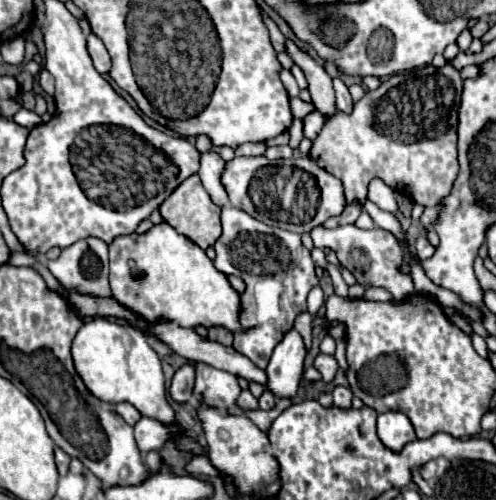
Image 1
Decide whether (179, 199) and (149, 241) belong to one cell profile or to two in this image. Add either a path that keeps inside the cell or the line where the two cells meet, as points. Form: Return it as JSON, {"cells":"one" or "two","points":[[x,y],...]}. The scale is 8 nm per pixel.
{"cells":"two","points":[[164,221],[180,232],[180,234],[190,238],[192,242],[199,244],[200,248],[205,251]]}

